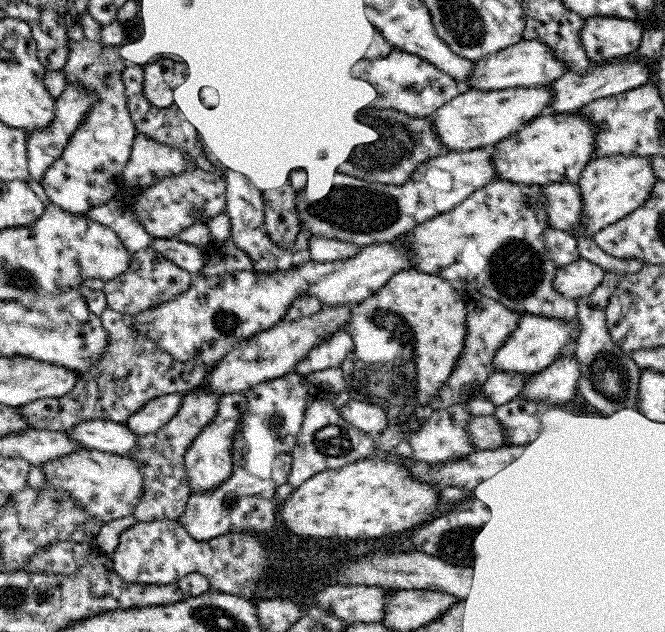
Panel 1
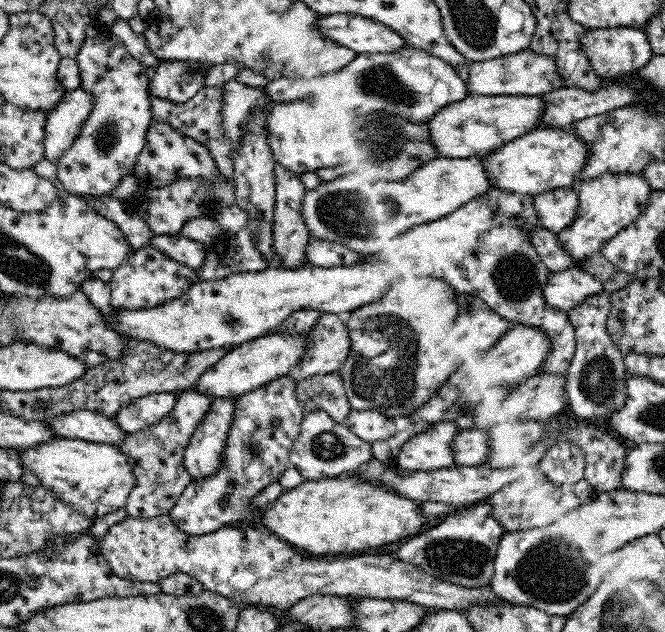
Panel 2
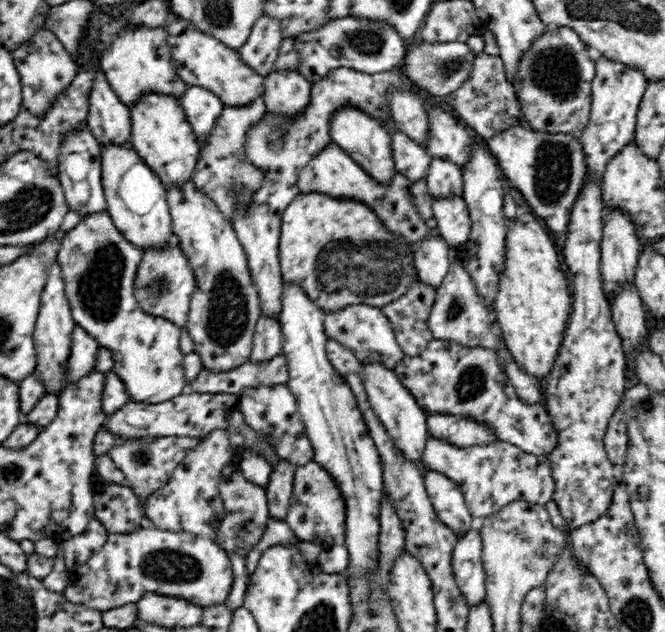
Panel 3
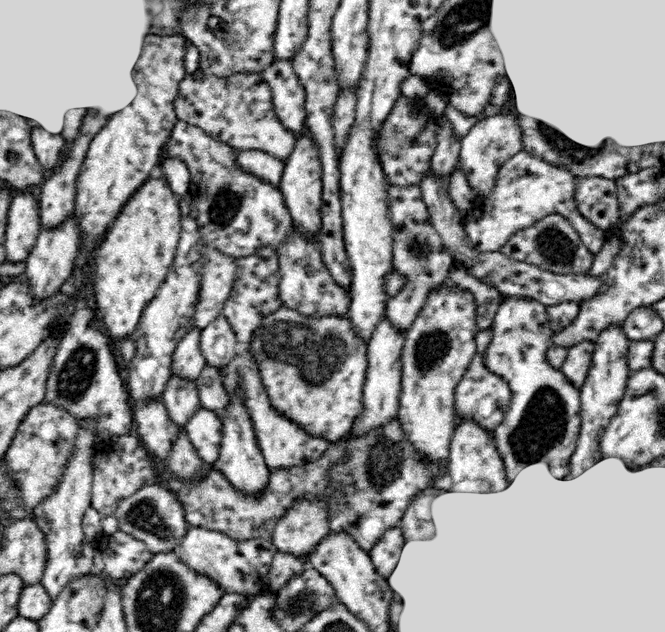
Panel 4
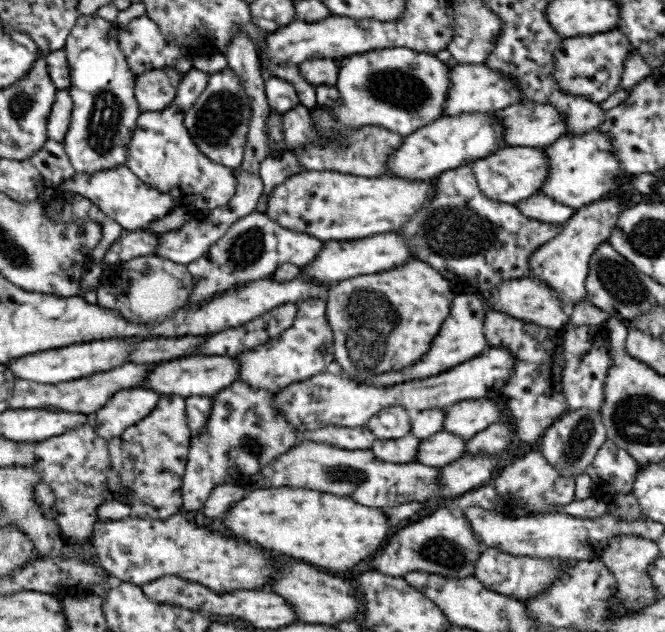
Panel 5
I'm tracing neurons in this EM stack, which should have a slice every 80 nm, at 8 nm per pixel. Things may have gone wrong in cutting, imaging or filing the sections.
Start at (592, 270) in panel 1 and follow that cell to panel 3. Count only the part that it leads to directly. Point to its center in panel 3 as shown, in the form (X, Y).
(287, 92)

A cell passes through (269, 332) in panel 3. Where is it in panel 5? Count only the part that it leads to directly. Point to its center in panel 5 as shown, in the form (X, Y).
(254, 247)

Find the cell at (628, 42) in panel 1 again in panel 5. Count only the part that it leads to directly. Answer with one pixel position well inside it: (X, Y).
(591, 65)

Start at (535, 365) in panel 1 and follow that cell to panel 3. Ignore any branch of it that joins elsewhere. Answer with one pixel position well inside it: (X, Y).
(369, 145)

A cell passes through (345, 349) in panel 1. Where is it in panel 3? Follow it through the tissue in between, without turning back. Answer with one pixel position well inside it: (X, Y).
(365, 331)

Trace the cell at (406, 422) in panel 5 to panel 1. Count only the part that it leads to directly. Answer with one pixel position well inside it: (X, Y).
(368, 417)

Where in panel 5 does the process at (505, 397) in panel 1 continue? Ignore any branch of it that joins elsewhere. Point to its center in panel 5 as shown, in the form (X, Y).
(465, 419)

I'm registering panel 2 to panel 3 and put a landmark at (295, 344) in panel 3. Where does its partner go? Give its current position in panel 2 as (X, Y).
(313, 281)

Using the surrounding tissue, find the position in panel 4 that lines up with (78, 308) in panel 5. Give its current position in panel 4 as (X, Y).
(397, 70)

